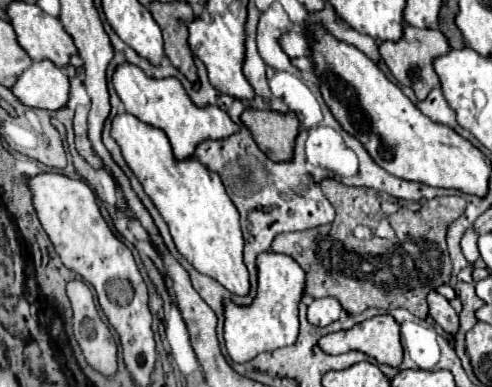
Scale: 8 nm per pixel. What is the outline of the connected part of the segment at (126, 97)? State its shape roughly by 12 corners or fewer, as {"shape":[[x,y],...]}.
{"shape":[[124,63],[112,77],[126,113],[170,139],[174,159],[240,131],[196,107],[174,77]]}

